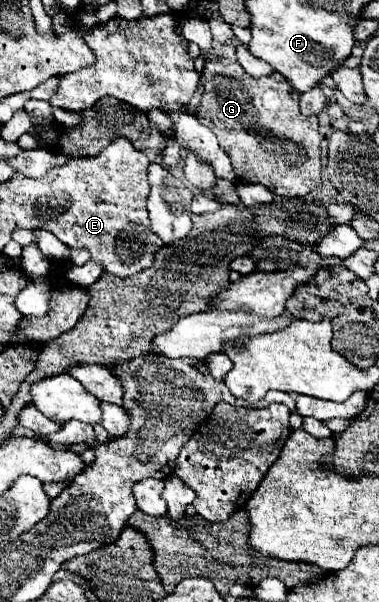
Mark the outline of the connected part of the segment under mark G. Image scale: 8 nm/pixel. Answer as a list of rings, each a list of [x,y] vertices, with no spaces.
[[[207,58],[203,70],[205,94],[197,106],[199,122],[217,134],[219,146],[233,162],[233,170],[241,182],[261,184],[283,198],[305,198],[311,190],[321,188],[321,136],[317,116],[303,116],[299,110],[299,92],[289,82],[277,82],[275,78],[249,78],[237,62],[225,58]]]

